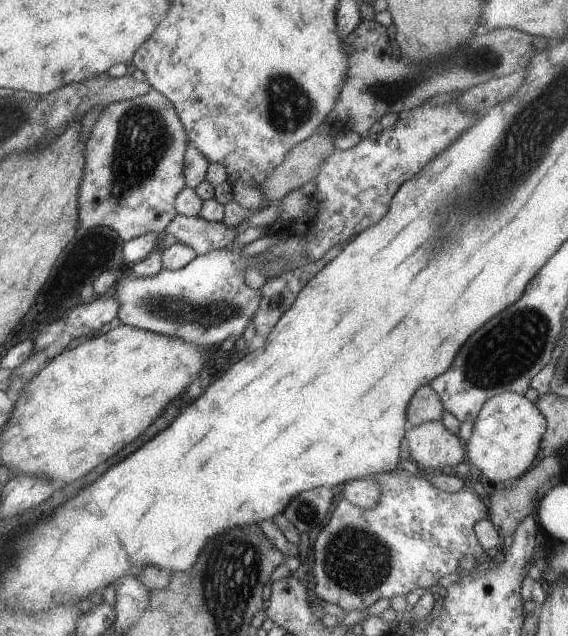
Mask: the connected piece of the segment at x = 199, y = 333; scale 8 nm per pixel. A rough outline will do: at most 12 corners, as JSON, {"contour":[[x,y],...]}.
{"contour":[[241,250],[112,291],[121,324],[220,347],[255,319]]}

